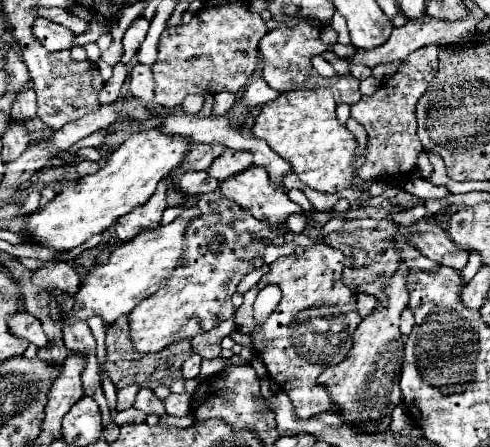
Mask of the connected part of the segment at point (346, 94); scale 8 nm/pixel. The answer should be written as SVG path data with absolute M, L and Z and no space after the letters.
M307 21L295 25L295 27L277 27L273 31L269 31L261 43L259 43L259 51L263 55L263 79L269 83L269 87L277 89L277 91L291 91L291 89L321 89L321 87L331 89L333 97L337 105L341 103L357 103L361 99L359 93L359 80L349 75L351 83L345 77L338 75L329 78L322 77L313 69L311 65L311 57L313 55L321 55L323 51L331 49L333 45L323 45L319 41L319 29Z

